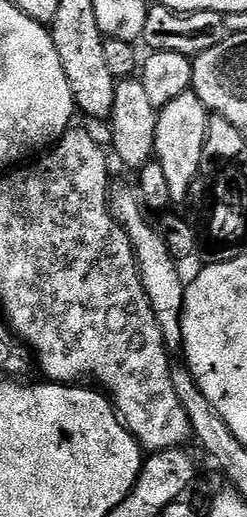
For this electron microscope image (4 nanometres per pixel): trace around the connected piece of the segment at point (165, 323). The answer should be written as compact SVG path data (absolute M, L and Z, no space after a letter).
M113 182L109 186L110 208L120 226L123 227L132 242L132 249L136 257L136 269L140 275L140 281L144 286L144 292L148 295L148 304L152 306L152 312L156 314L156 320L160 331L164 335L164 342L169 348L179 348L182 340L180 337L180 313L184 307L185 284L180 284L180 275L164 248L162 235L155 226L152 227L144 220L146 215L142 203L137 198L135 190Z

